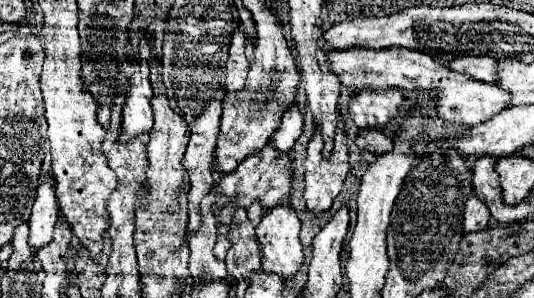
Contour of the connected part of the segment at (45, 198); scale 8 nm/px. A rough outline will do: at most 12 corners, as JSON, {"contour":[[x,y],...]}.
{"contour":[[51,180],[37,188],[29,220],[29,246],[47,246],[59,222]]}

